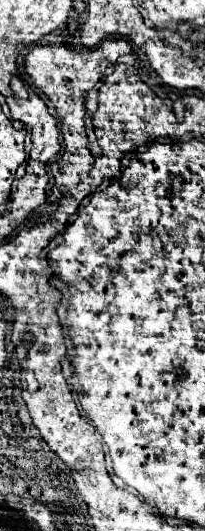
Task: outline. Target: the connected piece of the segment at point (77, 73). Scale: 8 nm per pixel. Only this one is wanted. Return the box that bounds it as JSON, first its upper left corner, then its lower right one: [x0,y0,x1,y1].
[25,38,132,123]

